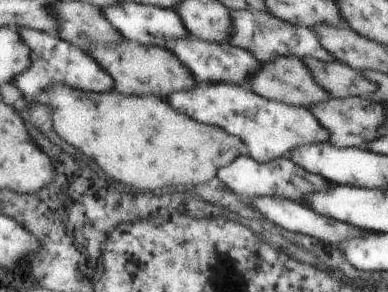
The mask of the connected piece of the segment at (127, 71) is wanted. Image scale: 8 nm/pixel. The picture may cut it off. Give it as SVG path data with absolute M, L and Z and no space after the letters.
M119 41L118 43L99 43L89 50L89 55L96 60L113 78L115 90L119 94L154 94L167 100L178 91L191 89L196 85L191 72L181 60L164 47L149 45L140 47L136 44Z

